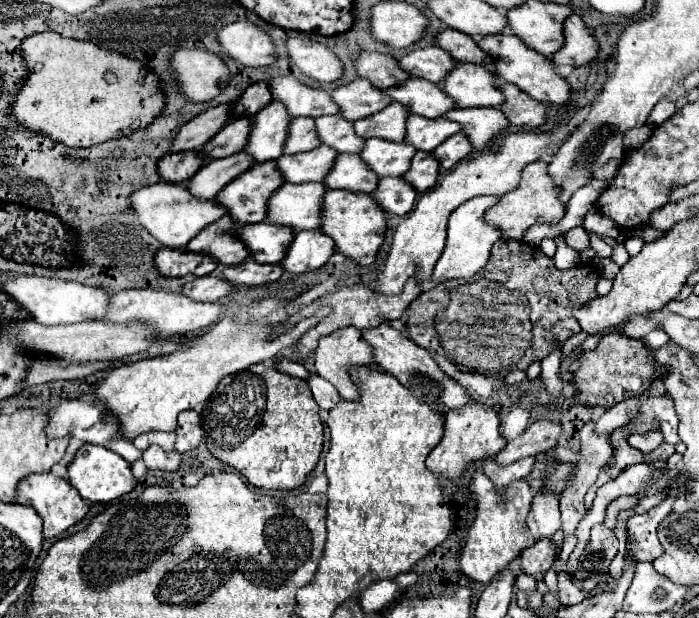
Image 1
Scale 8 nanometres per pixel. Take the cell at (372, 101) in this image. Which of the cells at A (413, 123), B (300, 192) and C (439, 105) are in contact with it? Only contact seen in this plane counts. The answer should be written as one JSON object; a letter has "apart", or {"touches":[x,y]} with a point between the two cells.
{"A":"apart","B":"apart","C":{"touches":[387,95]}}

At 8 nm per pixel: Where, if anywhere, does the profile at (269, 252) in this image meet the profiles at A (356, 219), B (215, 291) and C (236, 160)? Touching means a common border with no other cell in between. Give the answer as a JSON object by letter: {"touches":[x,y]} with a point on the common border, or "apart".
{"A":"apart","B":"apart","C":"apart"}

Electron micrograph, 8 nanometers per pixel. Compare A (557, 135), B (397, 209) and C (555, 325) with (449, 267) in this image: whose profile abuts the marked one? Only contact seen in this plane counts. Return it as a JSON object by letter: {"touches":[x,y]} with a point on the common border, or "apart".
{"A":{"touches":[451,214]},"B":"apart","C":{"touches":[490,250]}}

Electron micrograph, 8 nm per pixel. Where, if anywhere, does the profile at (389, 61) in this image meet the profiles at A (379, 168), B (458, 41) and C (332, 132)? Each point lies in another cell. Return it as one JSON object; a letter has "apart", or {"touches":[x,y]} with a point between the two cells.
{"A":"apart","B":"apart","C":"apart"}

